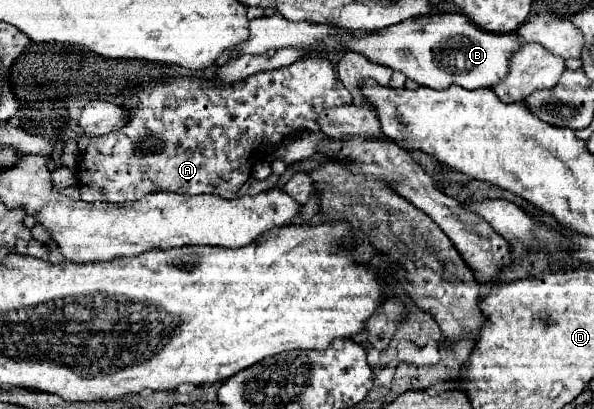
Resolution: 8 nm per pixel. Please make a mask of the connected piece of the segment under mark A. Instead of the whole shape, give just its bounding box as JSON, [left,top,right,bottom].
[77,57,351,203]

